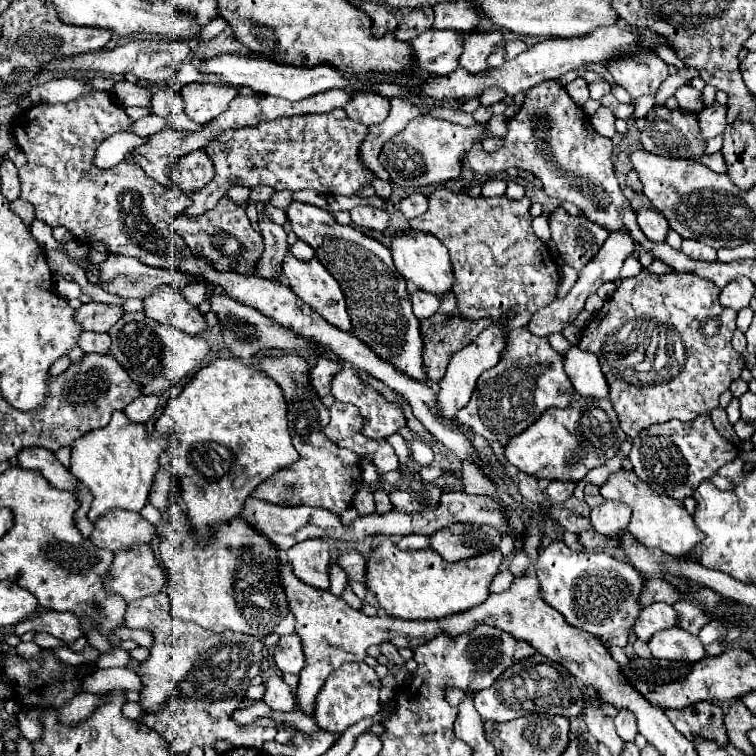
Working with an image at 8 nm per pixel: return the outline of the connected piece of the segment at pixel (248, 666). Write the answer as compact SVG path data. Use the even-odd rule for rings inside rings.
M162 591L132 601L124 615L126 627L152 631L154 637L150 657L138 663L136 669L142 681L138 703L144 715L140 725L156 729L172 753L186 755L194 745L214 747L216 741L228 741L232 747L262 749L264 741L272 741L278 731L274 727L246 729L232 719L232 713L246 699L250 679L260 673L262 641L244 633L208 633L190 621L172 617L170 611L168 593Z

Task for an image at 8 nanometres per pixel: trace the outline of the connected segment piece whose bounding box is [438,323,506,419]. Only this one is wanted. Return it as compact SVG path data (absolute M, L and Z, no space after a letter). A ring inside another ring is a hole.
M504 323L500 325L490 325L486 331L482 331L476 341L472 341L470 345L466 345L462 351L454 353L450 363L448 363L448 371L444 375L444 379L438 383L440 385L440 393L438 393L438 405L440 405L440 411L444 417L454 417L458 409L462 409L464 405L468 405L470 401L470 395L474 391L474 385L478 381L478 377L486 371L486 369L492 369L498 359L500 359L500 353L506 345L506 335L504 335Z

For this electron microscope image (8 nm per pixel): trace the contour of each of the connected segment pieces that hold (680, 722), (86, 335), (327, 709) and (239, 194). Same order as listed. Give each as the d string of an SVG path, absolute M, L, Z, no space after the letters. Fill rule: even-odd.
M700 701L688 709L666 709L664 713L672 725L692 743L696 739L714 741L718 747L726 747L730 743L724 729L724 711L714 703Z
M84 331L78 339L78 347L84 353L98 353L98 355L108 355L110 353L110 335L108 333L92 333Z
M364 661L340 665L334 673L330 673L322 691L316 697L316 707L314 707L316 725L324 731L344 733L350 725L358 723L360 719L374 717L380 711L378 691L380 691L380 679L376 671L368 667Z
M234 185L234 187L230 187L230 189L228 189L226 197L228 197L232 203L240 205L240 207L248 207L248 205L250 205L250 191L252 191L250 187Z

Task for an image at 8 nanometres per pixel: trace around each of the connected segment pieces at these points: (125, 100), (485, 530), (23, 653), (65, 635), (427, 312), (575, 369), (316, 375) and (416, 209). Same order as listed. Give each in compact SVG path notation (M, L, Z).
M120 81L110 89L110 95L124 107L148 107L150 109L150 101L152 101L152 93L136 83L128 83L128 81Z
M460 523L448 525L440 533L434 533L430 537L430 543L434 551L438 551L446 561L454 563L498 549L500 539L500 533L488 525Z
M30 641L30 643L20 643L20 645L16 647L16 651L18 651L18 655L20 655L22 659L36 659L36 657L40 657L40 653L42 653L44 649L38 647L34 641Z
M46 611L38 613L36 617L30 617L28 621L22 621L14 627L14 633L20 637L26 631L36 631L36 633L52 633L66 645L76 643L84 631L82 631L82 621L74 613L58 613L58 611Z
M424 291L412 293L412 309L418 319L430 317L432 313L436 313L438 307L440 307L440 297L436 297L434 293L424 293Z
M572 347L564 353L564 371L570 377L578 395L610 399L608 381L600 369L598 357L594 353Z
M316 359L316 365L312 367L310 371L310 381L312 381L312 387L314 391L318 393L318 397L322 399L324 395L330 393L330 381L332 381L332 373L336 369L340 369L342 365L336 365L334 361L328 361L328 359Z
M412 193L402 201L400 211L404 213L406 219L416 219L428 211L428 199L422 193Z

